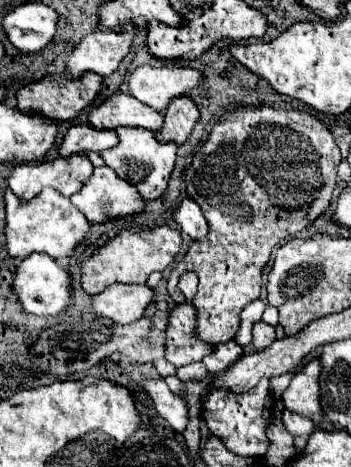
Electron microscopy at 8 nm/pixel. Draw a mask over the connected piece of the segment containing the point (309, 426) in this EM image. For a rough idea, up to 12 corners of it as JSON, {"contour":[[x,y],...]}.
{"contour":[[284,411],[284,427],[290,435],[312,435],[316,429],[308,417]]}

